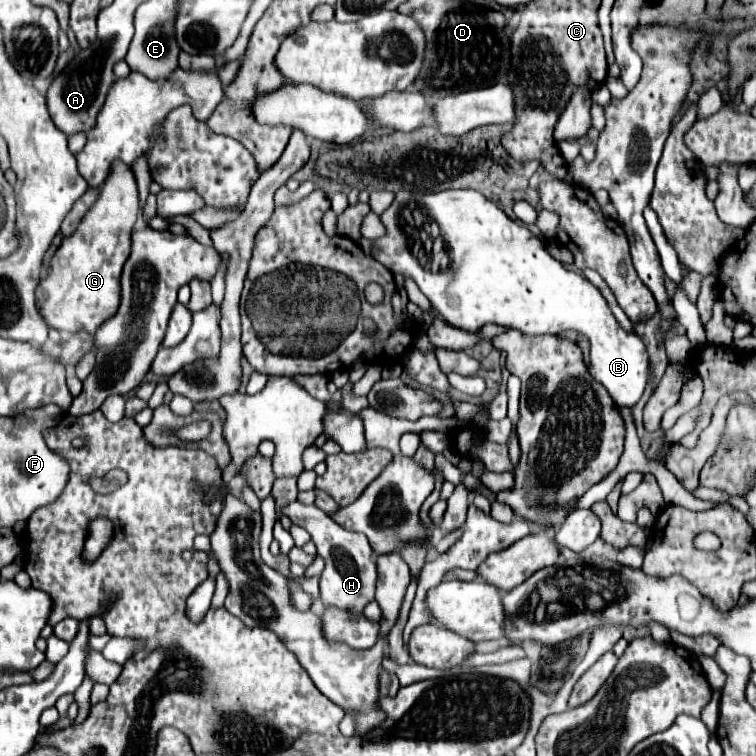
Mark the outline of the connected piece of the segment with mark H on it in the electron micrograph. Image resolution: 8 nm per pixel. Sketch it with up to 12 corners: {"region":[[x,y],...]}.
{"region":[[298,500],[282,514],[324,556],[322,604],[360,614],[374,600],[376,562],[364,534]]}

